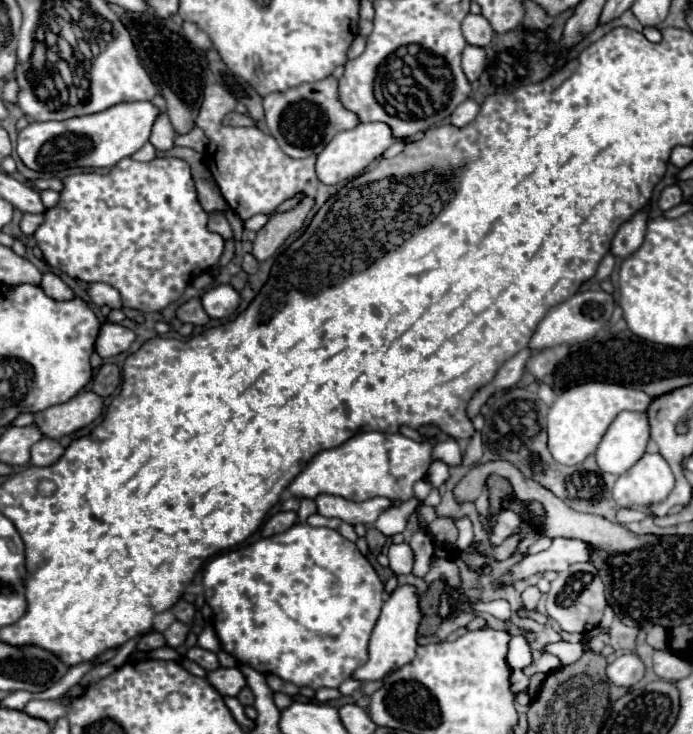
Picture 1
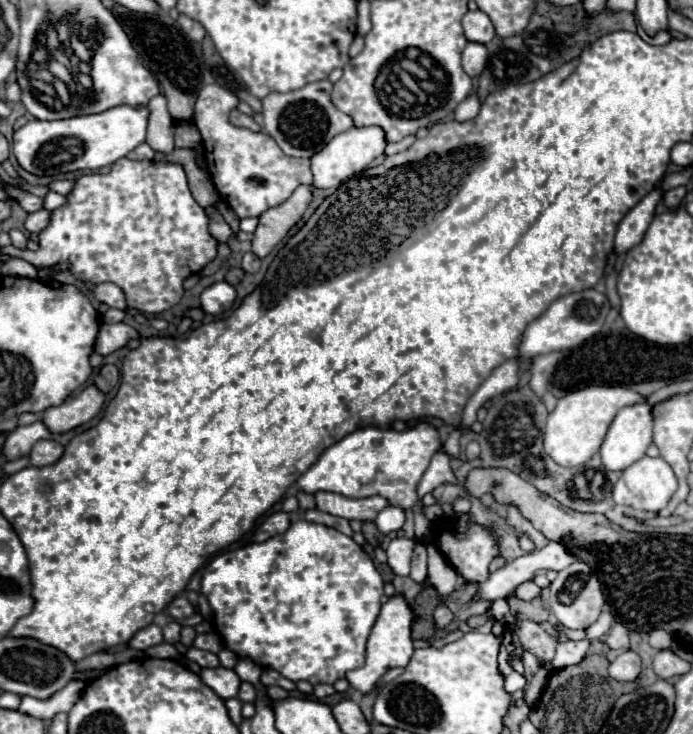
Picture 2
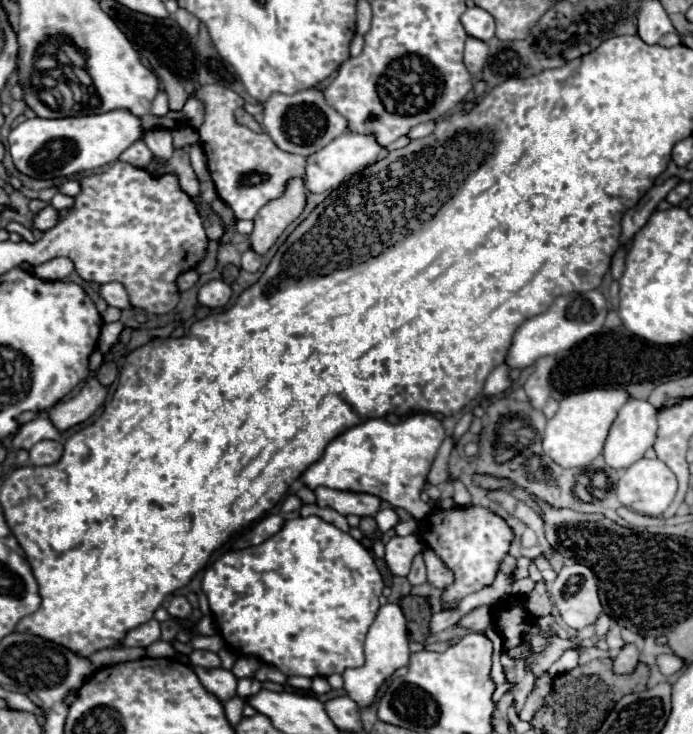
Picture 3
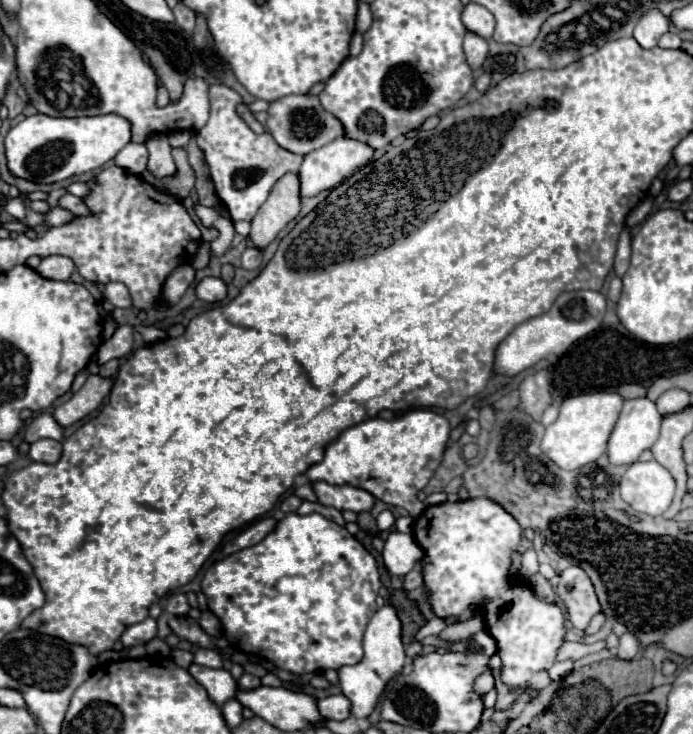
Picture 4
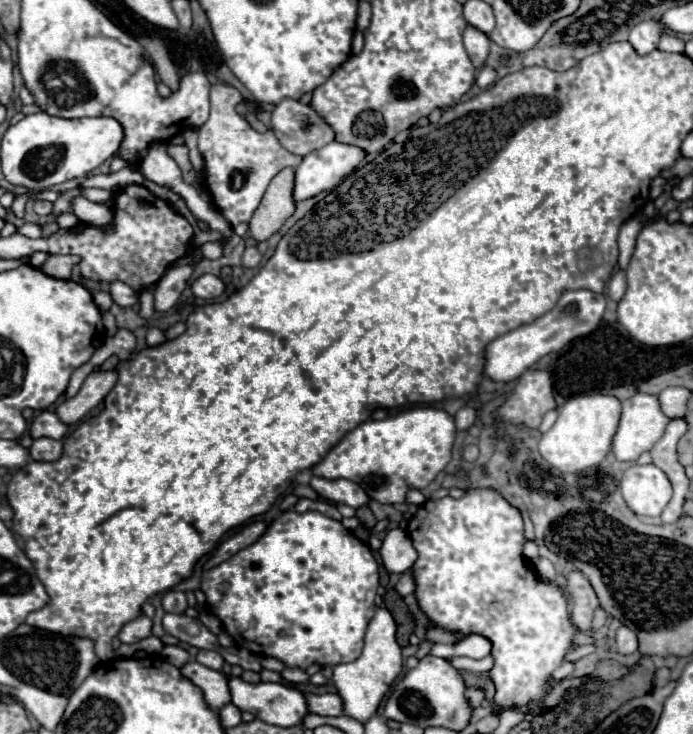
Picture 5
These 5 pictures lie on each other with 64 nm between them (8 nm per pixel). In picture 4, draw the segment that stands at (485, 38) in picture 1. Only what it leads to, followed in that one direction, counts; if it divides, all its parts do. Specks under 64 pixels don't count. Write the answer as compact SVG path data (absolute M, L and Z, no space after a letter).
M470 2L464 12L462 12L462 22L466 26L466 30L490 40L492 34L494 34L494 16L480 4L474 4Z

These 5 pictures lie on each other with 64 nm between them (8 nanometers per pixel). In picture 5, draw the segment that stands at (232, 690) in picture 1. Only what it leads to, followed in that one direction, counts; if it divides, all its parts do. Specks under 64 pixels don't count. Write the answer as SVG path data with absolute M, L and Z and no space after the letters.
M196 660L184 664L180 668L180 672L190 678L198 688L202 688L204 692L204 698L208 702L208 706L212 710L220 710L224 704L228 704L232 700L230 696L230 688L228 688L228 676L220 670L212 670L212 668L206 668L202 664L198 664Z

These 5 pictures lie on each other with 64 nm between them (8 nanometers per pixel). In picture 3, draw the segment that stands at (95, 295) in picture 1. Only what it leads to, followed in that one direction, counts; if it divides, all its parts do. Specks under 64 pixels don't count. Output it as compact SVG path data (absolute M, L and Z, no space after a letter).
M108 282L108 284L102 284L100 286L100 296L108 302L108 306L114 306L114 308L130 308L130 302L128 302L128 294L124 290L122 284L118 282Z

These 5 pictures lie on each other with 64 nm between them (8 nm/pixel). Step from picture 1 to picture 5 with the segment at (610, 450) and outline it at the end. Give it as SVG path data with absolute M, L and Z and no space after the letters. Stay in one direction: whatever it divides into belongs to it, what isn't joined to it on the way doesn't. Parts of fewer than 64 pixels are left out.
M636 394L636 396L624 400L622 402L620 424L618 424L618 430L616 430L614 440L612 440L612 452L614 452L616 460L620 460L620 462L636 462L642 452L648 452L660 440L660 436L662 436L668 422L670 422L670 418L666 418L662 414L656 396Z

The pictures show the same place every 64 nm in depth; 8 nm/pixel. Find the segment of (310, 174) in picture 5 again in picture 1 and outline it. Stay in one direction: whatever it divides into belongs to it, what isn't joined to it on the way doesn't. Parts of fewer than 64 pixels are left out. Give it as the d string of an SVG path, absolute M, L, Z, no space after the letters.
M360 122L352 130L344 130L334 136L334 140L318 154L316 162L316 174L320 182L324 184L338 184L344 180L354 180L364 172L368 164L372 164L376 158L380 158L392 144L396 142L392 128L384 122Z

